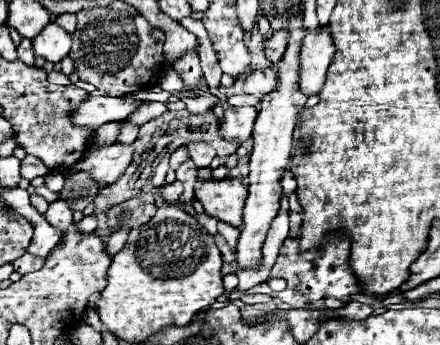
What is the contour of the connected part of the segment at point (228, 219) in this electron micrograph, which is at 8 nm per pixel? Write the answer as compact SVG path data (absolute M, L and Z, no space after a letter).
M197 179L195 197L207 215L233 227L241 225L247 187L239 179Z

